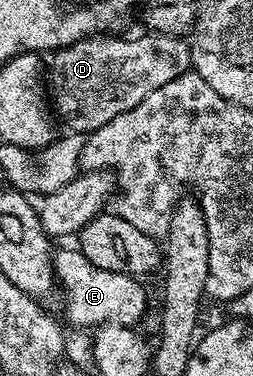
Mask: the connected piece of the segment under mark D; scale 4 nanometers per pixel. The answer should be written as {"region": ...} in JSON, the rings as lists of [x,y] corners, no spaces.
{"region":[[[153,32],[143,35],[134,40],[124,40],[122,36],[99,35],[64,46],[51,55],[52,62],[50,60],[48,64],[50,102],[55,115],[58,114],[66,124],[67,131],[88,136],[108,124],[109,120],[131,111],[144,97],[156,92],[157,88],[162,88],[191,69],[193,62],[190,45],[183,37]]]}

